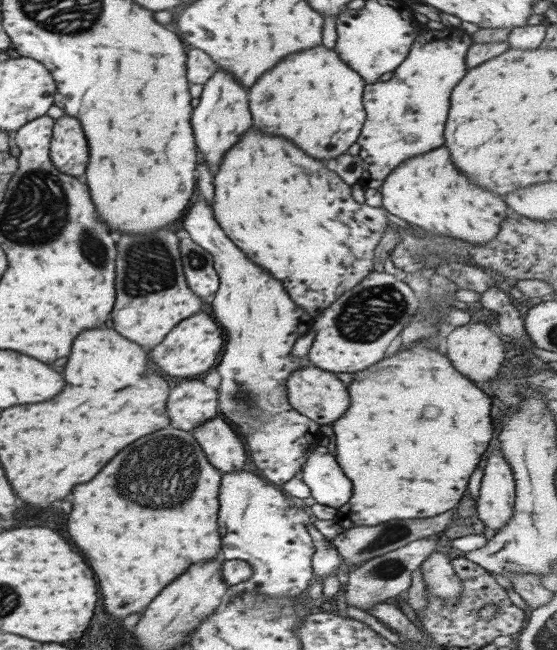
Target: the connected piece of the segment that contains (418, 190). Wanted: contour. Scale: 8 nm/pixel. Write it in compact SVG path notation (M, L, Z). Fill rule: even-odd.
M443 146L395 166L378 191L381 193L380 208L401 218L407 225L429 235L459 238L473 246L493 240L509 210L501 198L477 186L469 186L467 178L449 166L449 156Z

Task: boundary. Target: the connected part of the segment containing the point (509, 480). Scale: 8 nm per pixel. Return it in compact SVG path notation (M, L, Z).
M501 452L487 457L476 500L476 516L491 530L505 527L513 514L514 480L507 460Z

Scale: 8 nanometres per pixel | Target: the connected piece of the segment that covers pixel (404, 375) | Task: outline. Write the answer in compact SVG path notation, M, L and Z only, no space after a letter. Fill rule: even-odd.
M421 342L411 350L398 350L399 354L393 353L393 356L363 372L352 373L352 380L347 386L351 404L345 414L330 424L335 442L333 455L352 484L349 500L335 511L334 521L342 529L375 525L387 520L427 518L454 509L467 490L471 472L477 468L477 462L491 440L489 430L493 434L493 426L489 424L489 398L479 392L473 382L457 374L446 356L441 356L438 350L431 352L425 346L427 344ZM425 406L439 408L439 414L431 420L421 418L421 410Z

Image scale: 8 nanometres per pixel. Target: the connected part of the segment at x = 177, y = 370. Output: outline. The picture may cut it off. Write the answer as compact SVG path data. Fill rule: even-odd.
M197 312L195 316L175 324L173 330L169 330L161 342L150 348L148 352L153 364L161 368L159 372L175 378L197 378L199 374L203 372L206 374L213 369L221 344L223 344L223 334L217 322L203 312Z

